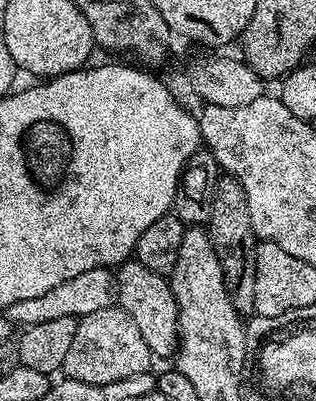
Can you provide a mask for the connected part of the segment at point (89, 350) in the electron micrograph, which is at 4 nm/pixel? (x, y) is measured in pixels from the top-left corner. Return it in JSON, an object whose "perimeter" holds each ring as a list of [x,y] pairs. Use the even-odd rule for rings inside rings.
{"perimeter":[[[110,307],[78,320],[75,340],[67,350],[63,373],[66,378],[75,381],[102,385],[127,379],[127,375],[146,372],[150,368],[149,361],[149,348],[147,343],[143,343],[143,335],[139,335],[139,327],[135,327],[131,315],[119,307]]]}

